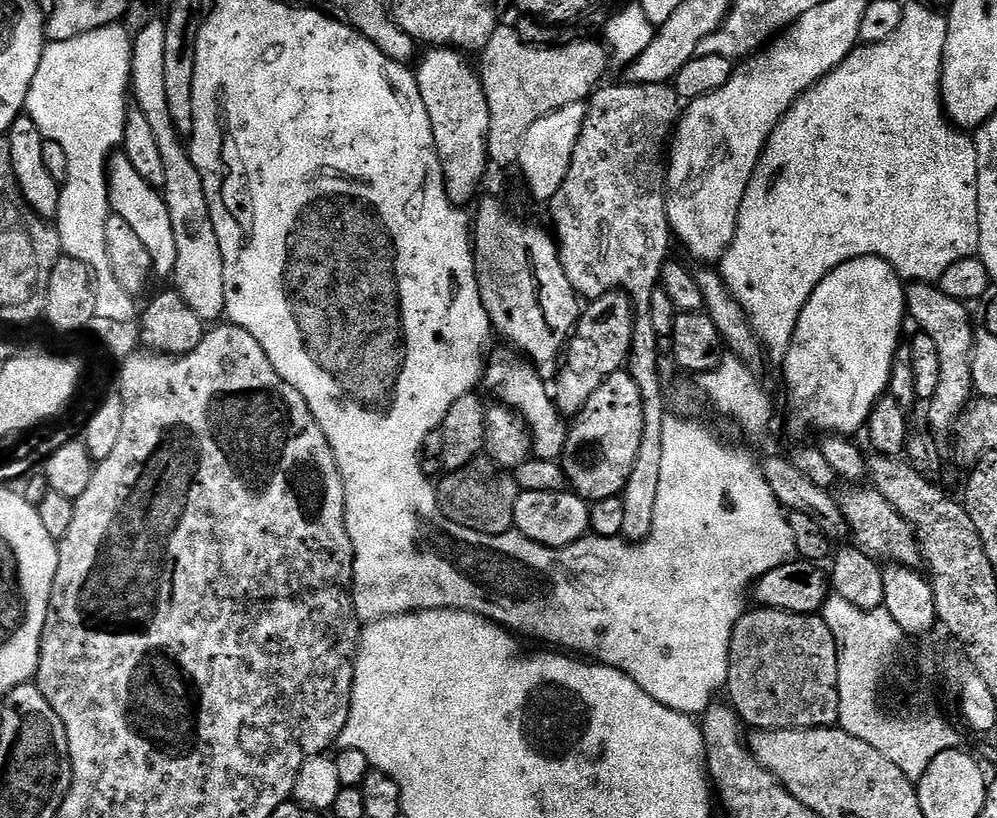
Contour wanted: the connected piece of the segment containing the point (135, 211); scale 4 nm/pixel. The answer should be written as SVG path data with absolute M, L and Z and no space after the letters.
M116 154L108 161L108 207L115 215L126 221L134 234L138 234L142 246L146 246L146 254L150 256L153 273L157 277L171 277L178 262L178 246L174 243L174 226L170 226L170 210L166 210L163 195L149 186L134 166L130 166L130 158Z

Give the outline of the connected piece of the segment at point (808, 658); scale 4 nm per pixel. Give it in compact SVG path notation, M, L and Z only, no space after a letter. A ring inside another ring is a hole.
M756 606L745 611L743 616L732 631L730 638L730 654L728 655L728 682L726 685L727 703L734 709L737 716L749 729L759 730L761 728L830 728L839 725L838 718L838 650L834 642L834 634L830 634L830 626L826 626L823 615L794 614L777 608L766 608Z

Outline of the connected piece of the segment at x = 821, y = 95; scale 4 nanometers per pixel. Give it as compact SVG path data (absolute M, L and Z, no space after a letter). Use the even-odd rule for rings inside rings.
M907 4L903 5L904 13L900 19L900 24L890 34L890 38L886 38L877 44L861 43L852 49L851 54L842 61L838 67L830 74L826 74L820 79L814 87L806 90L802 95L792 103L791 110L778 122L778 126L770 134L770 138L766 142L766 146L760 155L758 166L754 170L754 174L750 178L750 182L746 186L746 194L742 198L742 206L738 214L738 222L736 223L736 233L732 239L732 244L724 251L724 255L718 264L718 271L723 276L726 286L734 294L734 298L742 306L742 310L748 315L748 321L752 323L752 328L756 331L756 336L760 339L761 344L769 353L777 352L783 354L788 351L792 335L796 329L798 318L802 314L802 310L806 306L806 302L810 298L812 291L819 286L822 278L826 278L838 266L842 266L851 260L857 260L863 256L877 256L882 258L900 275L900 279L905 282L936 282L939 281L942 274L948 272L950 266L954 266L954 262L959 260L971 260L980 251L978 246L978 150L976 149L976 141L967 131L961 130L948 119L944 111L944 101L940 98L940 71L942 70L942 58L944 57L944 47L946 46L946 34L948 33L948 17L947 15L935 12L932 8L927 8L924 4Z

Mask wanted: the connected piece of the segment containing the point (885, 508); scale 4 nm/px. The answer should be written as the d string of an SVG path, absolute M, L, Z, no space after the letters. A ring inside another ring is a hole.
M844 486L835 499L842 510L842 518L848 527L851 543L862 554L877 562L887 562L892 566L916 568L921 563L920 547L912 527L888 502L871 486ZM888 560L888 561L884 561Z

